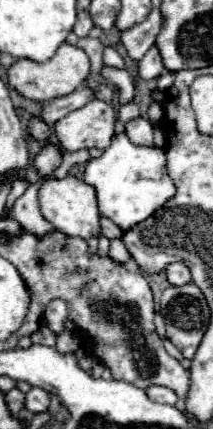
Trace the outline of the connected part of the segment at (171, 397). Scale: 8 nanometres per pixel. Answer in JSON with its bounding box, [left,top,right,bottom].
[146,387,178,405]

